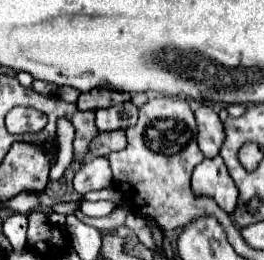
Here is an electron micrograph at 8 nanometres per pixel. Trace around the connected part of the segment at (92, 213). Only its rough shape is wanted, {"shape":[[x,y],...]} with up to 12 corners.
{"shape":[[82,201],[88,217],[106,217],[118,209],[112,201]]}

